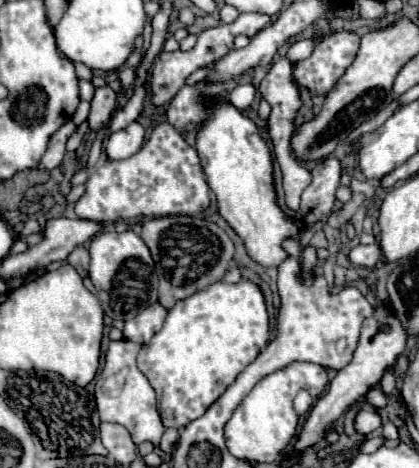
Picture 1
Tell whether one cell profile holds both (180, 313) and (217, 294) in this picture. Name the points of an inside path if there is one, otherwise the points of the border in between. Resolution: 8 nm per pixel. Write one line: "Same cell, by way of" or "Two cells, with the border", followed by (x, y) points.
Same cell, by way of (202, 312)

